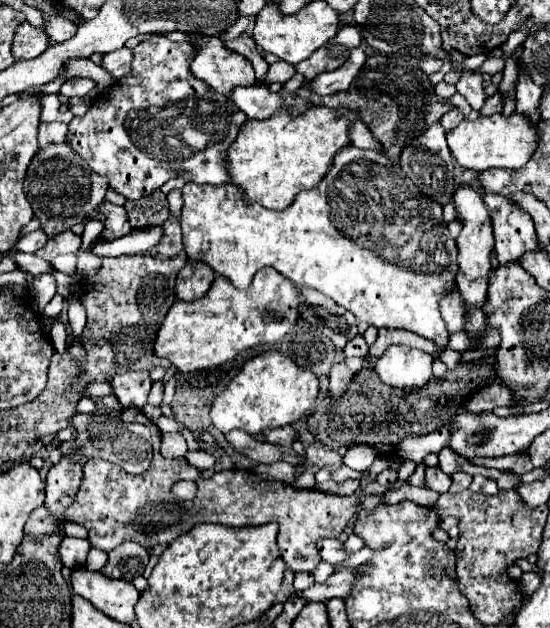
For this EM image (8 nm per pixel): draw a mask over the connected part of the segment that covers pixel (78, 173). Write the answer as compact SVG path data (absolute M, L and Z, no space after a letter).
M52 144L46 150L40 150L28 166L24 192L28 202L34 208L34 216L42 220L42 230L48 236L70 230L72 224L82 222L88 212L94 212L104 200L108 180L92 172L86 162L74 154L68 144Z

